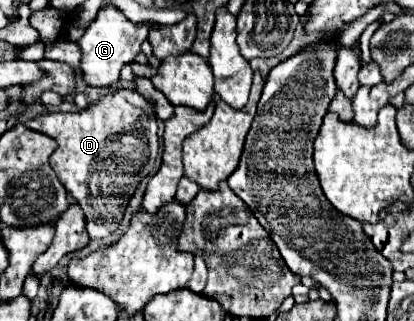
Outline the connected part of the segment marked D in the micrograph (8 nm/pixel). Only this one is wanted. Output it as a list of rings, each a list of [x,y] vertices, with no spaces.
[[[117,90],[109,96],[105,96],[101,102],[93,104],[89,110],[79,114],[43,114],[31,120],[23,122],[29,130],[41,132],[57,142],[57,150],[51,154],[49,162],[55,170],[57,178],[65,186],[67,194],[75,200],[75,204],[81,206],[87,222],[87,234],[91,240],[105,238],[111,232],[117,230],[117,226],[123,220],[125,208],[129,204],[129,198],[137,190],[139,182],[153,170],[159,150],[159,138],[157,138],[157,120],[155,120],[155,108],[151,102],[147,102],[139,92],[131,90]]]

